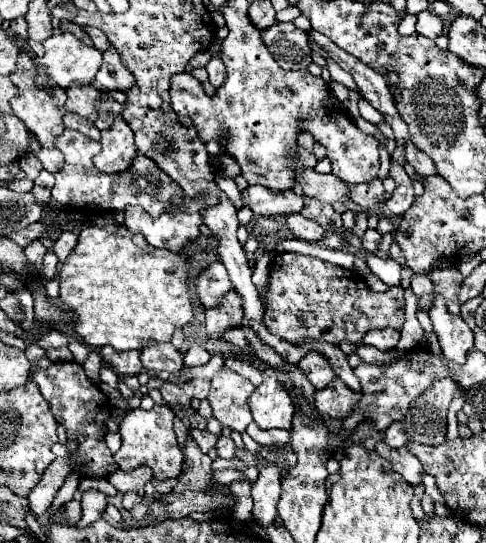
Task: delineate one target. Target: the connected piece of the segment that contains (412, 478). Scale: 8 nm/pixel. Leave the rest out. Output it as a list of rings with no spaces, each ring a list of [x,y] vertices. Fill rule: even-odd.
[[[377,442],[375,444],[375,452],[381,454],[385,460],[391,462],[393,470],[399,472],[411,486],[417,486],[421,482],[421,472],[423,472],[423,466],[421,462],[409,454],[407,448],[403,450],[391,450],[385,442]]]

